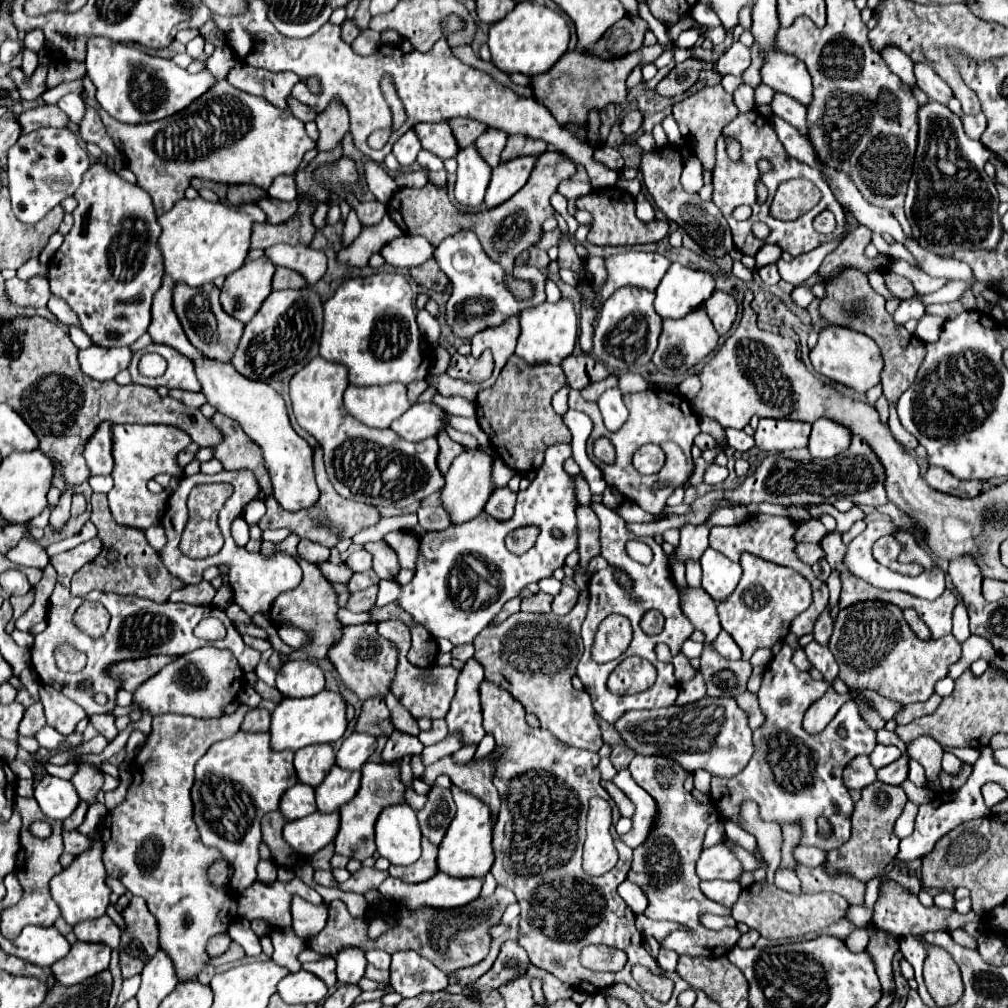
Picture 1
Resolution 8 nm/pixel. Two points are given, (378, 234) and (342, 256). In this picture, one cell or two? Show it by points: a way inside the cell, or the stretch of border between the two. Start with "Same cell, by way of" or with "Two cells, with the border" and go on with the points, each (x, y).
Same cell, by way of (360, 246)

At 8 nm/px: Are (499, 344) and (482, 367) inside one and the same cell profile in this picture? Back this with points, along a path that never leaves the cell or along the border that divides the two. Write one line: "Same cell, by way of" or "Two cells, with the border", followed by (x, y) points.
Two cells, with the border (472, 354), (480, 355), (486, 350), (490, 350), (490, 354), (492, 354), (494, 369), (486, 383)

